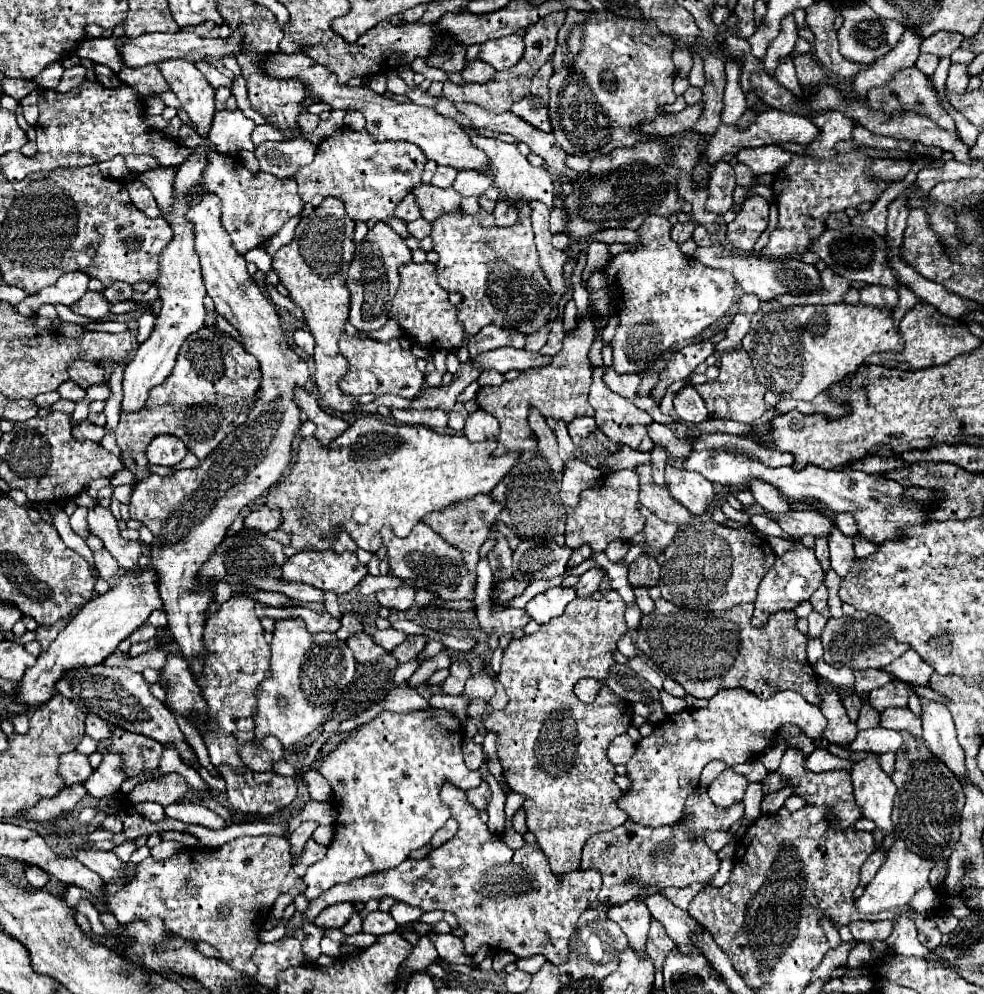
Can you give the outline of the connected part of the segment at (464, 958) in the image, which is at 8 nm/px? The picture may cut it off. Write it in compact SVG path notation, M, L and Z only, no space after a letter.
M429 934L429 938L435 944L439 956L443 956L445 960L455 962L455 964L465 964L471 968L479 968L479 964L473 962L473 956L465 954L461 938L457 938L455 934Z

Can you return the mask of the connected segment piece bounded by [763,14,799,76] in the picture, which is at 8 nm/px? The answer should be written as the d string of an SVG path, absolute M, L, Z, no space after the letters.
M787 14L781 20L781 32L779 32L779 36L769 44L769 50L767 50L765 58L763 58L763 66L765 66L767 74L771 74L771 76L775 74L779 58L791 54L797 38L799 36L797 36L797 24L793 20L793 14Z

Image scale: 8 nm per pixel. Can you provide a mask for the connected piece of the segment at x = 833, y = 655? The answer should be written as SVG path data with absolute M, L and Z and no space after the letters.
M853 612L851 616L841 616L841 618L829 618L827 626L821 632L821 642L825 648L825 662L841 668L847 666L851 670L867 670L867 668L885 668L893 658L899 658L905 650L909 650L907 644L897 642L891 636L889 624L873 614L867 612Z

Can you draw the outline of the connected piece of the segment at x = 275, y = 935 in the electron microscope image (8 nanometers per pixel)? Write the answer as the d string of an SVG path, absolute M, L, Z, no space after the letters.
M282 918L280 923L272 930L262 930L259 934L259 944L273 943L287 935L286 924L290 918Z

